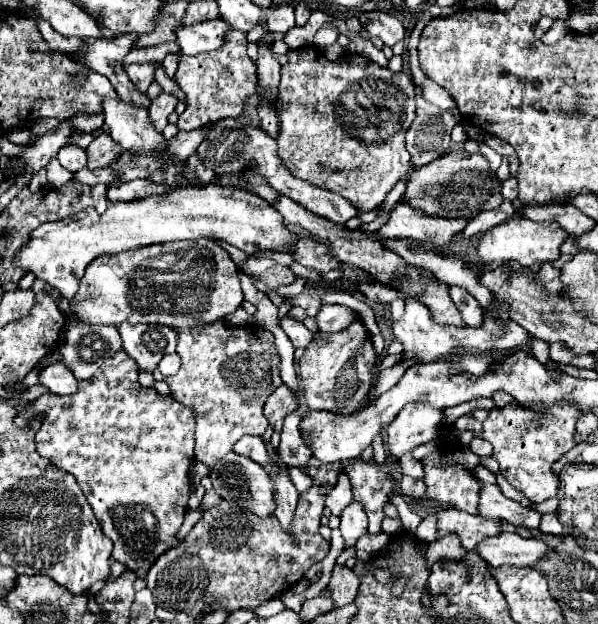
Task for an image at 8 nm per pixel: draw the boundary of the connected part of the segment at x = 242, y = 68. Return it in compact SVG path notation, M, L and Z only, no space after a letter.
M228 31L226 43L218 51L200 53L196 57L180 55L180 67L176 71L176 83L186 93L186 111L178 119L178 129L192 131L200 129L204 125L210 125L218 119L226 117L238 117L244 111L246 101L254 93L254 87L258 83L256 79L256 65L246 55L246 33L244 31Z

